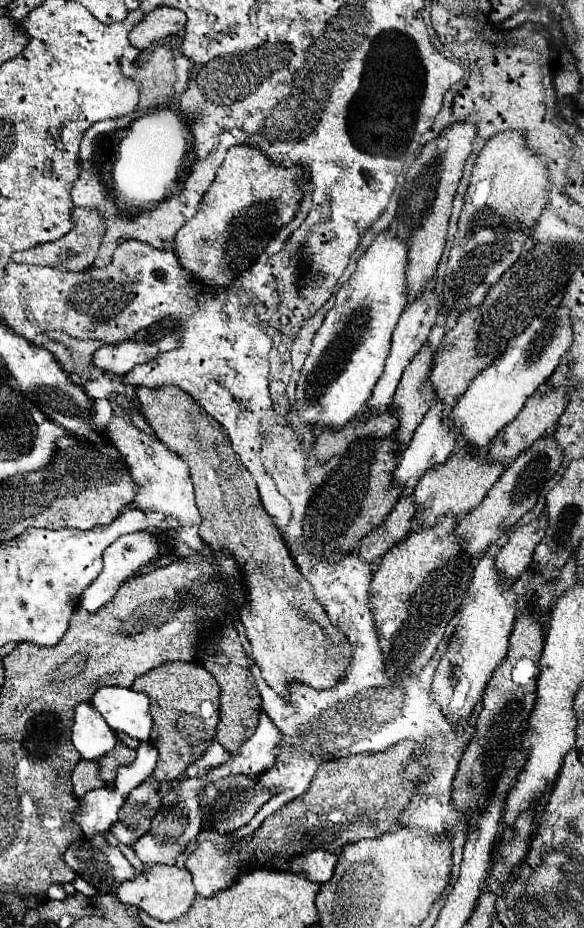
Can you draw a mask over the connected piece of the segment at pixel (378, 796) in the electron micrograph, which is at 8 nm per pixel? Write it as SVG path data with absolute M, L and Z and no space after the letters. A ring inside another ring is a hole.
M403 741L381 753L347 755L321 763L309 789L267 817L241 851L253 851L259 867L291 871L289 861L313 849L335 851L347 843L393 831L399 827L399 815L409 807L417 789L417 781L407 781L405 785L403 773L409 759L419 751L425 751L425 747L417 741Z

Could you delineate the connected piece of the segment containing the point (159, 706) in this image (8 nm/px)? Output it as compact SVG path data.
M177 661L177 663L161 665L161 667L151 669L149 673L145 673L141 677L137 677L135 683L133 683L133 689L143 691L151 699L153 729L151 729L151 739L149 741L151 741L151 745L155 745L159 749L159 761L157 761L157 767L153 771L153 777L157 781L181 779L185 769L193 761L197 761L205 753L205 749L211 745L211 741L215 739L215 727L219 723L219 685L217 685L217 681L201 665Z

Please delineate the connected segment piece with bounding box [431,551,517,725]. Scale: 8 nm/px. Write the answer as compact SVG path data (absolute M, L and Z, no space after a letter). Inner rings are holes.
M487 551L481 553L465 603L457 613L459 623L449 637L449 649L439 663L431 691L431 697L439 703L441 711L453 725L457 725L461 717L469 717L475 711L489 679L493 677L493 671L507 655L507 641L517 613L517 595L513 589L501 591L501 583L503 577L495 567L495 557Z

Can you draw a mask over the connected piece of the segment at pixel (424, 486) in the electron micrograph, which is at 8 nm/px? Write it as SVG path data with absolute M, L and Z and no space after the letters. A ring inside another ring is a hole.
M453 453L441 467L429 469L429 473L425 473L425 477L421 477L421 481L415 487L417 523L433 525L433 523L437 523L437 519L441 515L453 513L455 517L463 517L471 509L475 509L483 501L485 493L493 487L493 483L503 473L501 465L481 465L481 461L485 461L485 453L481 453L481 455L477 453L477 457L473 457L473 459L457 457L457 453Z

